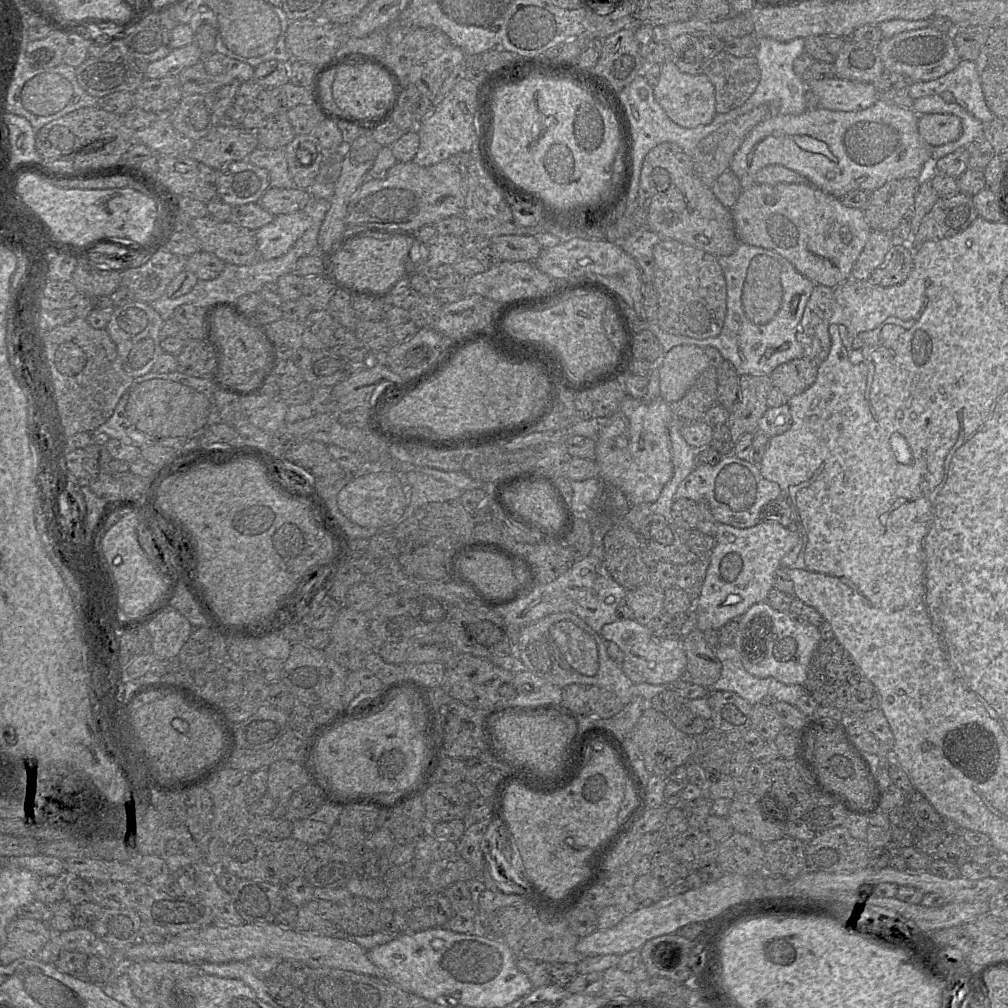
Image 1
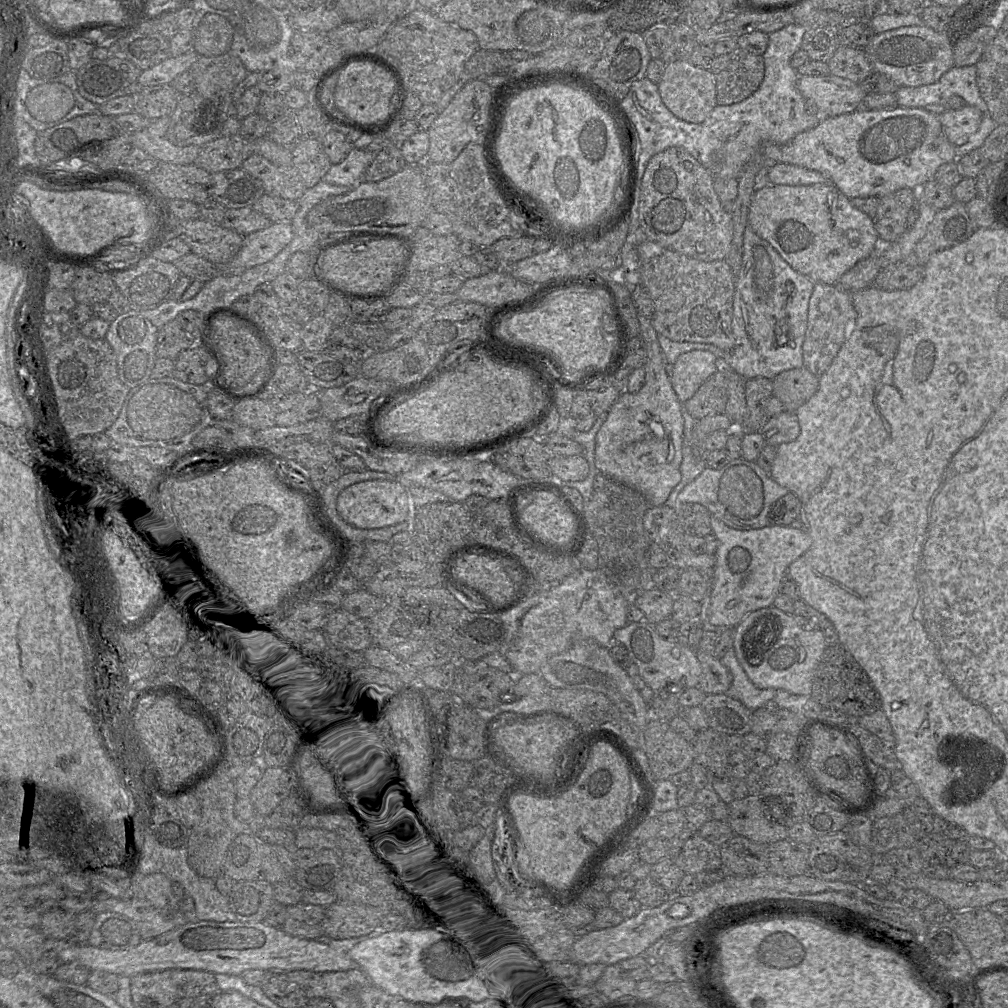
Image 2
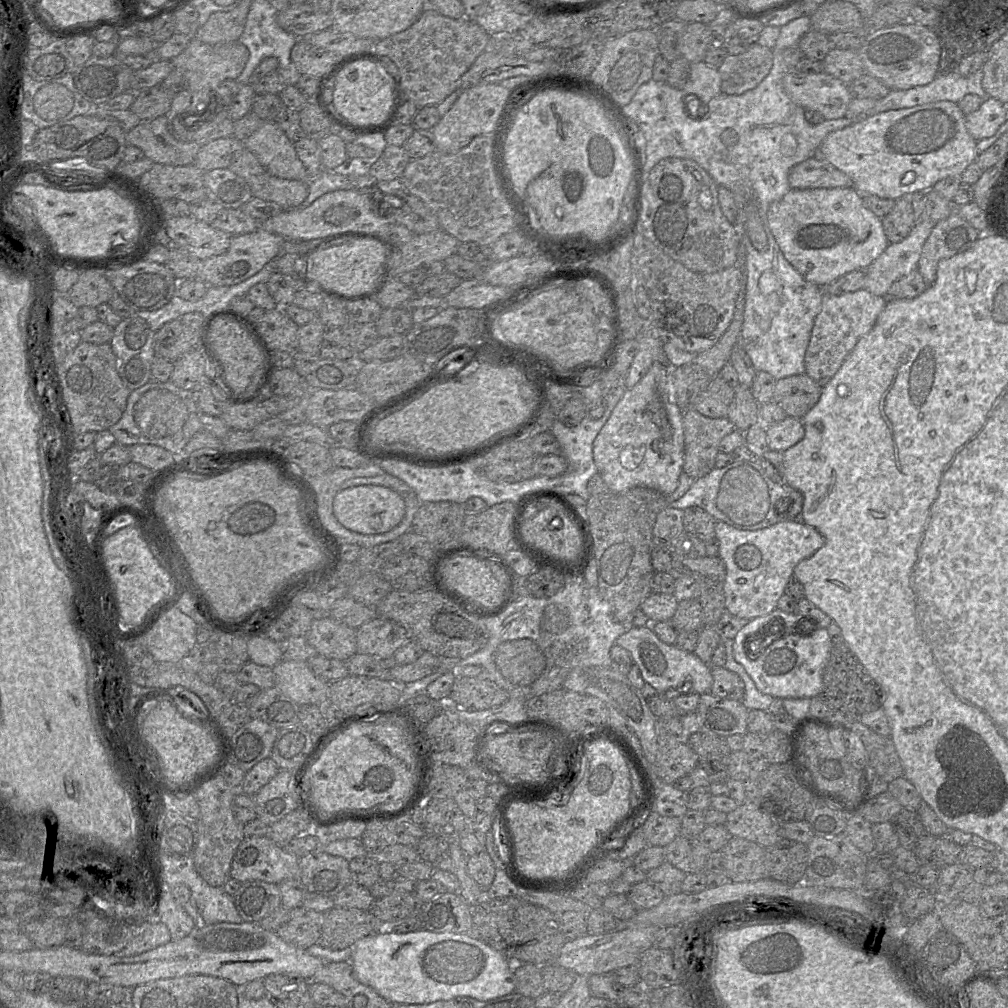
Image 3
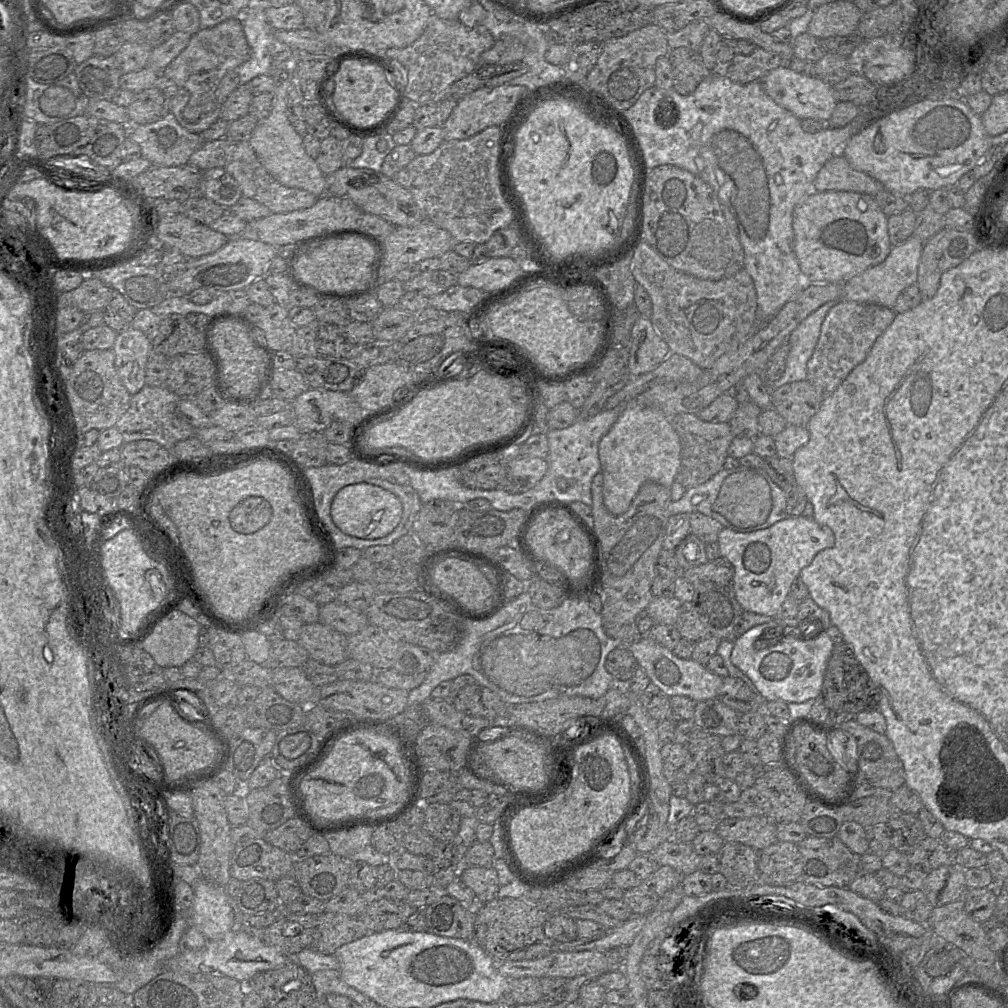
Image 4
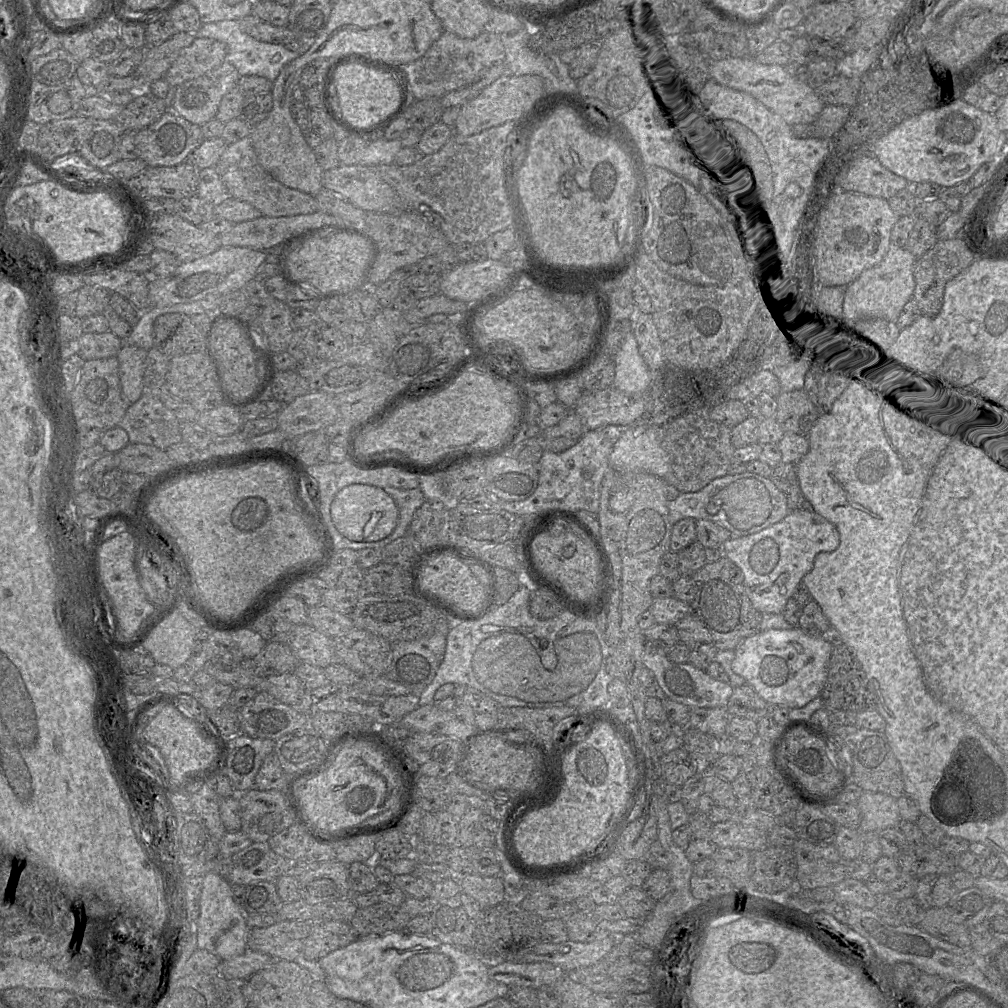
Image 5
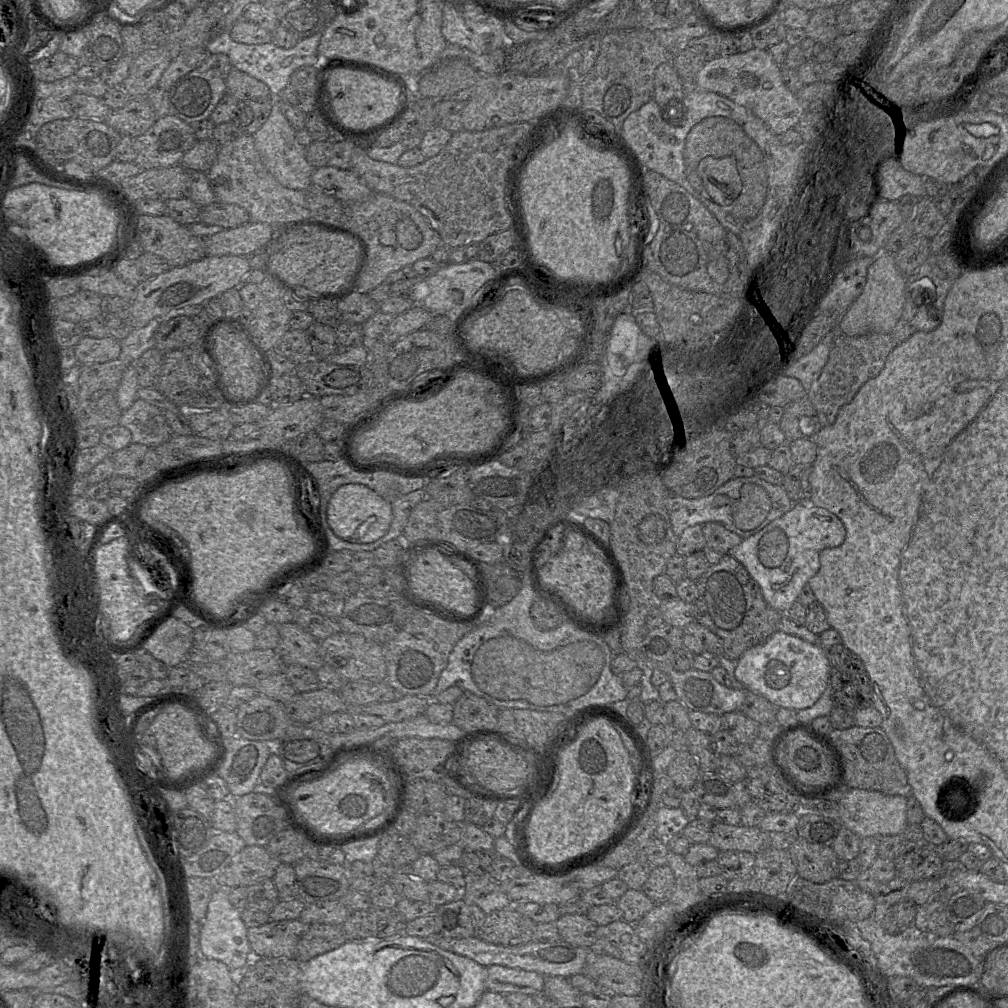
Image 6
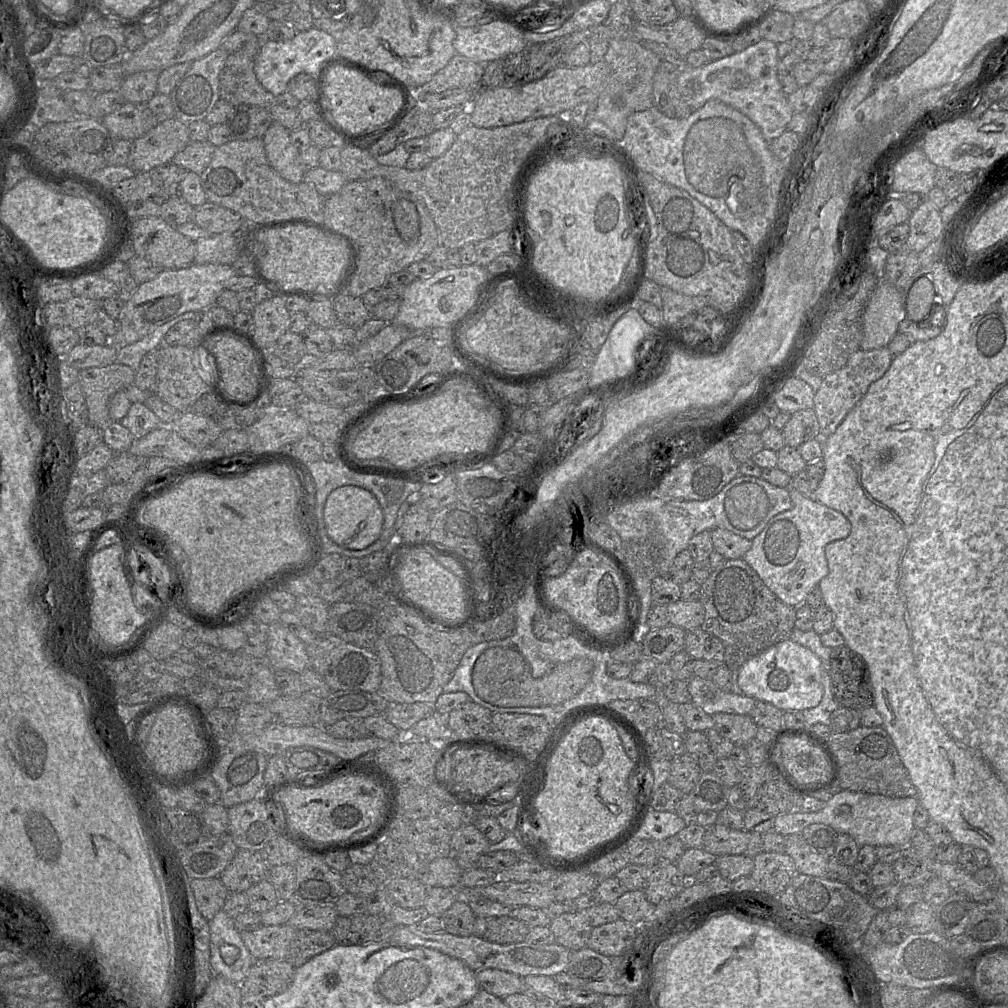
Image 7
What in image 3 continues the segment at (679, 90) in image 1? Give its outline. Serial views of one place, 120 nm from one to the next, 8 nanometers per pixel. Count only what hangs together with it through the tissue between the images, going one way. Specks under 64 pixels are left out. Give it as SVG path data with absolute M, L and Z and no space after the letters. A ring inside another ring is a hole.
M704 61L690 65L690 77L682 89L685 109L695 120L706 118L706 105L721 93L721 78L717 68Z

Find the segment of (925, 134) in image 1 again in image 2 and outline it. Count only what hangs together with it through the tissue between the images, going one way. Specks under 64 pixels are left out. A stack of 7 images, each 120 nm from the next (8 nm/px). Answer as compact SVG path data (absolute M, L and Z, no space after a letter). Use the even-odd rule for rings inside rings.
M966 105L957 110L947 109L939 115L939 120L949 142L960 146L979 129L983 115L977 107Z

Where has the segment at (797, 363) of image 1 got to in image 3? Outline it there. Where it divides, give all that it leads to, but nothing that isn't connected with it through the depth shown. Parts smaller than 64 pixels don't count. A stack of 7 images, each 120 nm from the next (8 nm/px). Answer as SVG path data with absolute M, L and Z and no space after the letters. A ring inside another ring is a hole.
M806 373L776 381L773 401L788 416L802 419L819 401L822 387Z

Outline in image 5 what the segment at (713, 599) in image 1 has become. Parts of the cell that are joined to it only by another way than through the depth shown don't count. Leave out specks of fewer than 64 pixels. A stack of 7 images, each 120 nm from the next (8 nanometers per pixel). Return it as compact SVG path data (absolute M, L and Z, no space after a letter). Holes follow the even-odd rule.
M799 508L757 533L732 536L723 543L722 551L743 572L745 590L755 609L782 614L803 577L812 570L815 557L821 552L834 551L839 544L839 532L834 524L812 508Z

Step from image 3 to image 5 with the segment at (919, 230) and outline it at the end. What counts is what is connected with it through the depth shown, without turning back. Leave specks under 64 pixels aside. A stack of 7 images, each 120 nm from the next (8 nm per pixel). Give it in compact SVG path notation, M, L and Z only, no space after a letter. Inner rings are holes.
M890 242L890 248L882 261L863 271L855 281L845 287L839 308L839 320L875 317L896 322L905 304L913 297L916 260L917 258L906 248L892 246Z

